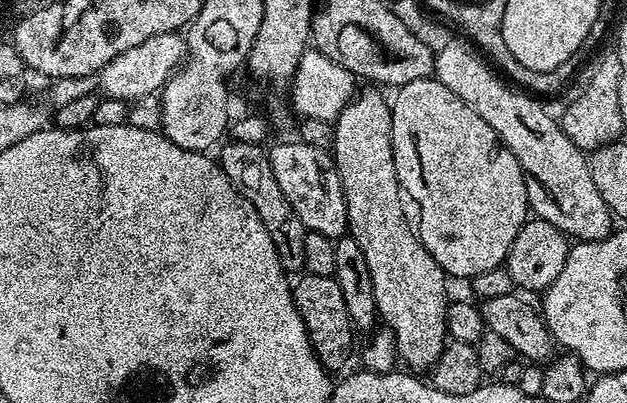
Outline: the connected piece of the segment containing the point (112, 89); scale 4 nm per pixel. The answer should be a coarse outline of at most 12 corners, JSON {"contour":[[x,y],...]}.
{"contour":[[181,32],[152,35],[96,76],[57,78],[51,106],[97,90],[158,93],[186,56]]}

